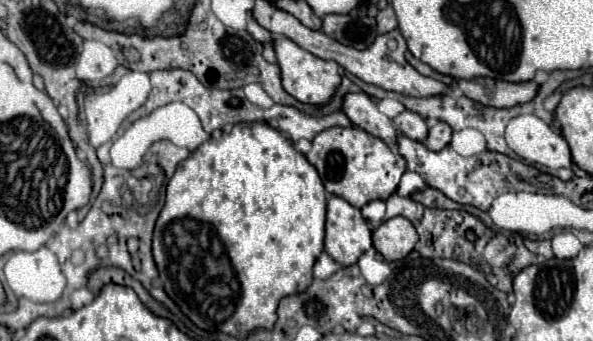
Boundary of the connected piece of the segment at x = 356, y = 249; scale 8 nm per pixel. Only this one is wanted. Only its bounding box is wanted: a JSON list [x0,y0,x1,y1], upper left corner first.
[325,196,371,266]

